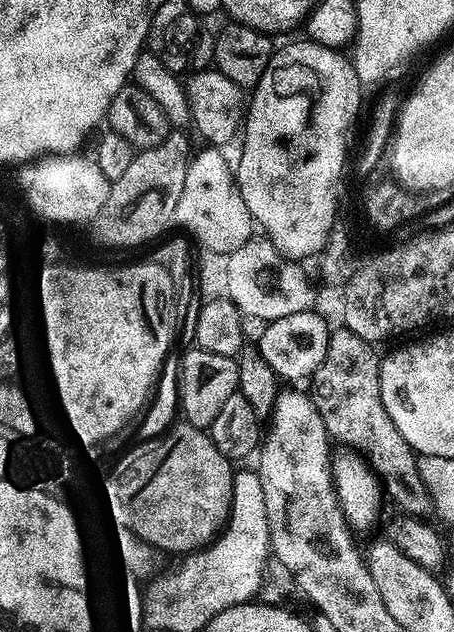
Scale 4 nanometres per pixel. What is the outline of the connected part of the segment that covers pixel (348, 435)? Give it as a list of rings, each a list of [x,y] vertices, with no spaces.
[[[346,329],[332,331],[325,360],[312,375],[315,407],[323,418],[328,435],[336,443],[347,442],[353,445],[351,447],[366,456],[372,470],[385,478],[387,476],[400,482],[407,489],[407,494],[415,505],[416,515],[430,515],[433,507],[429,492],[421,480],[419,458],[405,436],[397,432],[397,424],[393,424],[389,412],[385,412],[381,398],[380,353],[376,353],[376,347],[361,337],[358,331]]]

